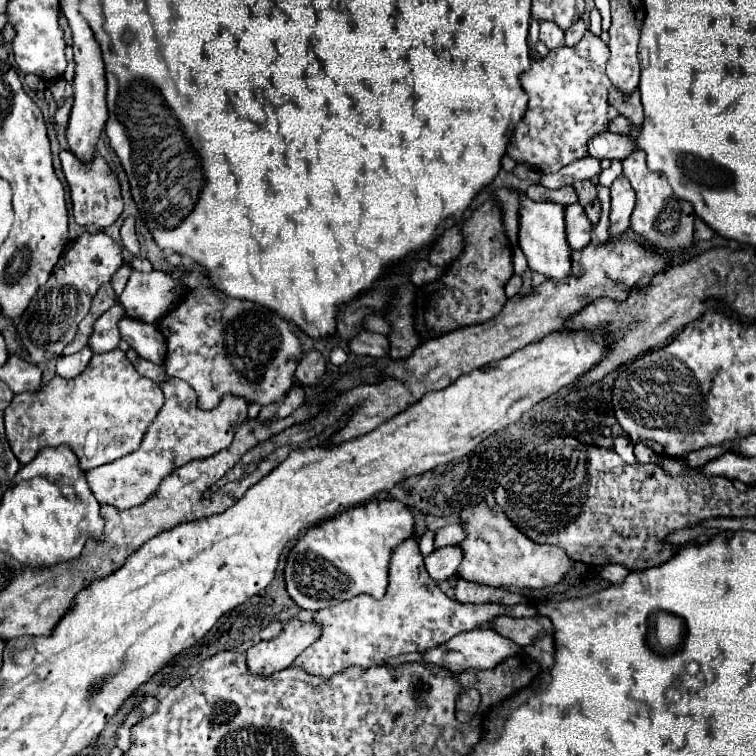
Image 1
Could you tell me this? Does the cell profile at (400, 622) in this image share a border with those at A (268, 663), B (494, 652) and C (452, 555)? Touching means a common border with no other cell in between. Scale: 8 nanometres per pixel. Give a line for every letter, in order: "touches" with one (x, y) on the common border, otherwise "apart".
A: touches (311, 643)
B: touches (452, 637)
C: touches (427, 573)

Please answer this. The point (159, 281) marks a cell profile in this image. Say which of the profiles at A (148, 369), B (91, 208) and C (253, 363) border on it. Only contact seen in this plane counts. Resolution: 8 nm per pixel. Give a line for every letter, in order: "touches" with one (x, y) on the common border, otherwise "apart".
A: apart
B: apart
C: touches (174, 306)

